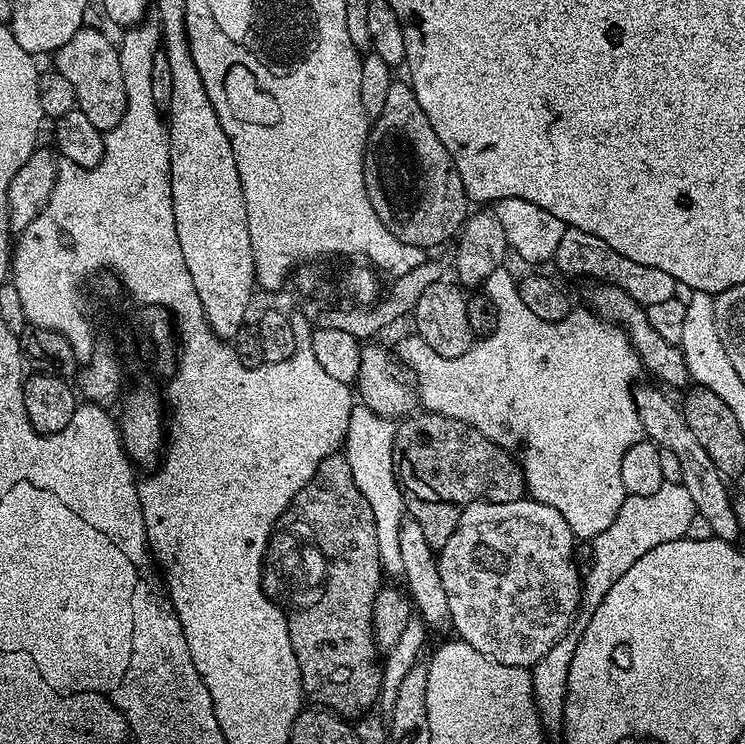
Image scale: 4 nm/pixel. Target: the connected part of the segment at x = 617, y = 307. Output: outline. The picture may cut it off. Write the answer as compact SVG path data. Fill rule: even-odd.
M597 283L593 288L596 289L592 292L591 311L603 316L605 320L627 332L628 341L640 356L641 365L647 371L649 368L661 380L656 379L661 385L667 386L666 384L669 384L672 388L680 388L679 390L687 389L690 384L690 377L686 366L686 358L680 353L677 345L666 342L654 330L654 327L650 326L650 319L647 318L644 305L634 302L634 298L630 298L630 294L626 294L626 290L622 290L613 284Z

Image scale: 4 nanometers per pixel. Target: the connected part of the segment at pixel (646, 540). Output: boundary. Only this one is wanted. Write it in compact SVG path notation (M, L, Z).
M664 483L654 490L654 494L645 496L625 495L614 522L610 522L610 526L606 526L606 530L591 541L592 565L588 572L586 568L582 576L579 623L590 622L594 610L598 610L598 602L606 598L610 586L614 586L614 582L618 582L618 578L622 578L622 574L626 574L626 570L630 570L630 566L634 566L634 562L646 554L646 550L654 550L654 546L662 546L662 542L685 539L690 520L695 515L694 501L682 484Z

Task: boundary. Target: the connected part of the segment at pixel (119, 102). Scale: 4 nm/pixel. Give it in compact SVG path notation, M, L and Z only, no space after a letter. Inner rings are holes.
M81 26L54 54L55 71L62 74L62 78L70 81L70 86L74 86L76 95L76 107L94 122L94 126L99 132L108 132L118 124L122 118L126 106L126 86L122 86L122 62L120 61L119 47L104 32L99 32L96 28Z

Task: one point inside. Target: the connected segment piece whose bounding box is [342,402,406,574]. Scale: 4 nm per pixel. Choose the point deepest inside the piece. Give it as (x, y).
(368, 444)

